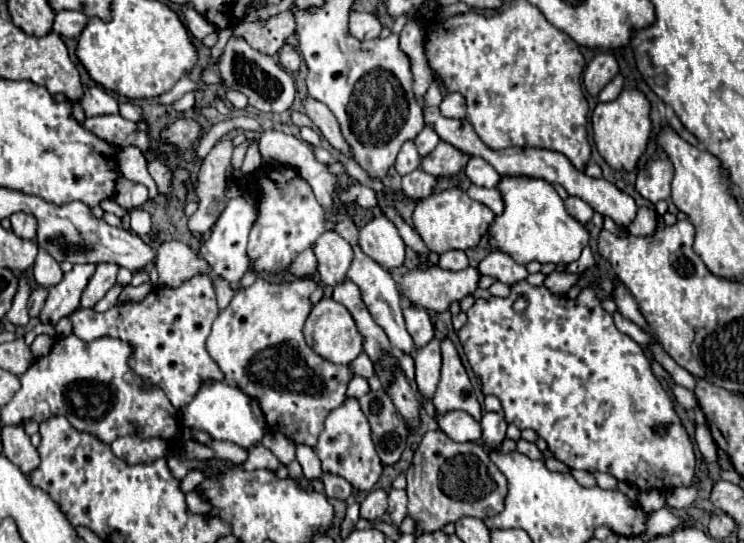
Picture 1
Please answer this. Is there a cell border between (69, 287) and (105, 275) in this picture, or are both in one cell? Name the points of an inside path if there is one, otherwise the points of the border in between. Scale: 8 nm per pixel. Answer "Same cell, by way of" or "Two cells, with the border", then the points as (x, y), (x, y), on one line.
Two cells, with the border (81, 307), (82, 292), (86, 289), (86, 286), (88, 285), (88, 280), (92, 277), (92, 274), (95, 272), (96, 265)

